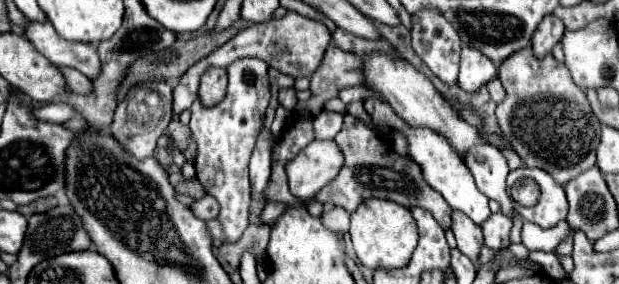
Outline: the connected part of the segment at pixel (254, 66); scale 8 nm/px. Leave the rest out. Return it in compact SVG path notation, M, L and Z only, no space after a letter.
M237 59L227 67L229 87L227 95L215 107L203 107L199 101L191 105L191 133L197 141L195 171L197 181L205 187L205 193L217 199L217 221L223 227L227 241L237 243L249 225L251 185L249 185L249 157L257 139L257 133L265 119L269 103L269 79L267 63L261 59Z

